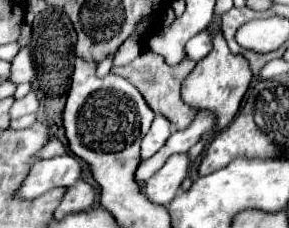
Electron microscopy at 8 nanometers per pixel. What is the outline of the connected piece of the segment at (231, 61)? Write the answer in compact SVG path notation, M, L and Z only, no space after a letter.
M213 43L213 50L209 52L209 56L205 56L203 60L197 62L193 72L183 82L181 98L185 100L185 104L193 106L197 110L197 114L201 110L213 110L213 114L217 114L217 130L213 130L213 134L209 134L209 138L203 138L197 146L193 146L193 150L189 150L191 160L197 160L201 156L201 152L205 150L205 146L209 144L209 140L215 134L219 134L219 130L223 130L231 124L231 120L239 112L241 100L251 84L251 78L253 78L253 74L251 74L249 62L243 56L233 54L226 43Z

